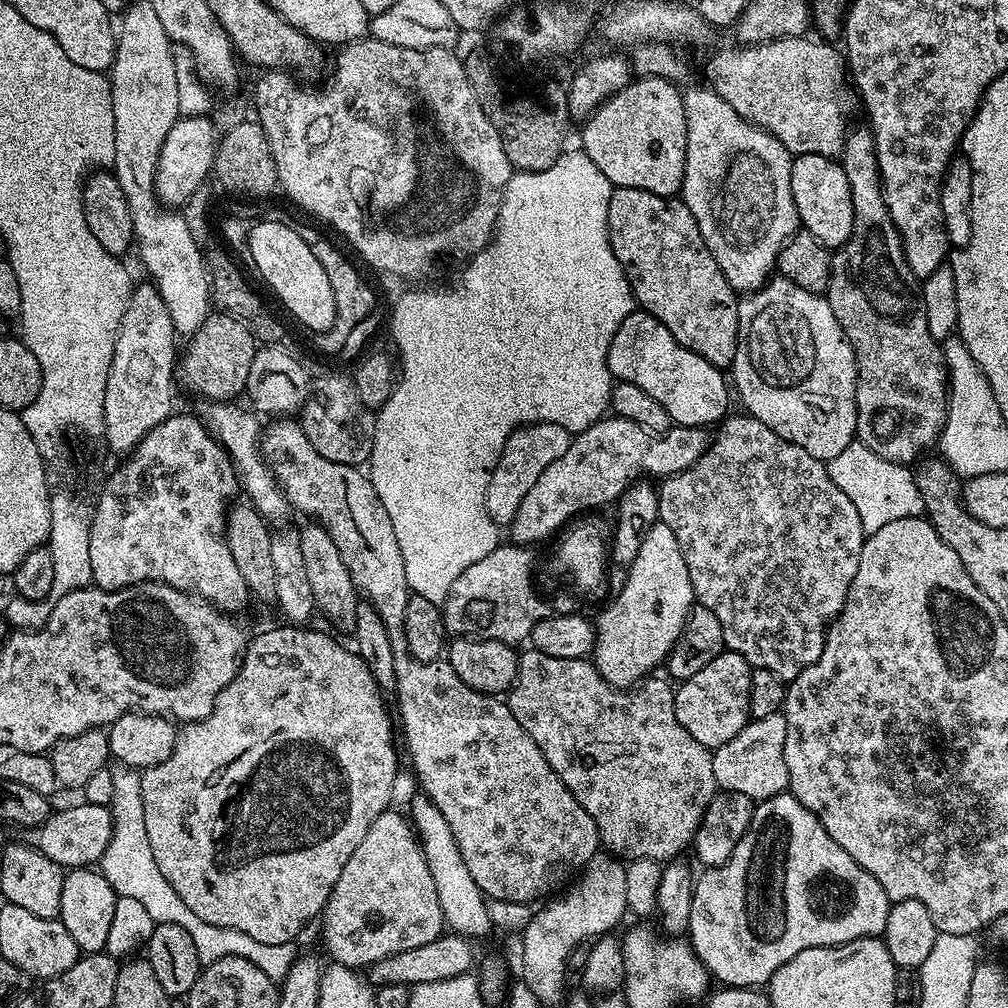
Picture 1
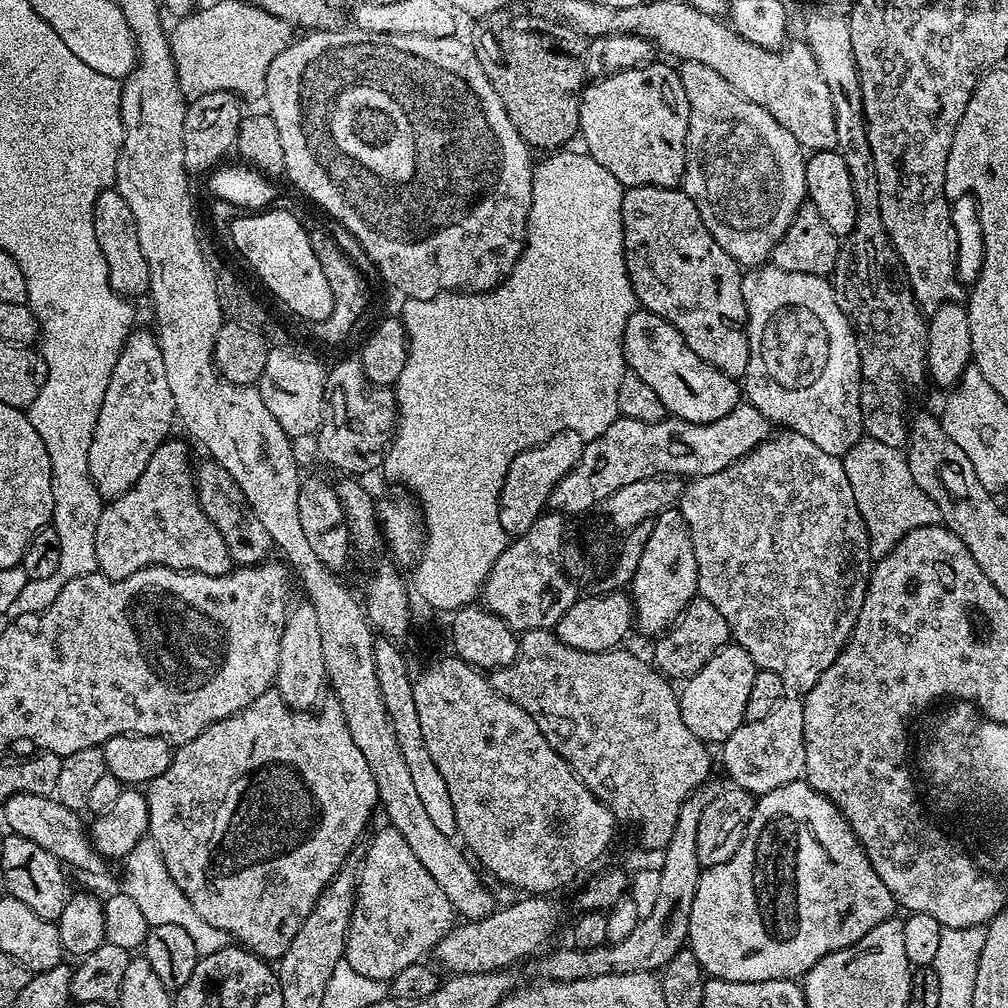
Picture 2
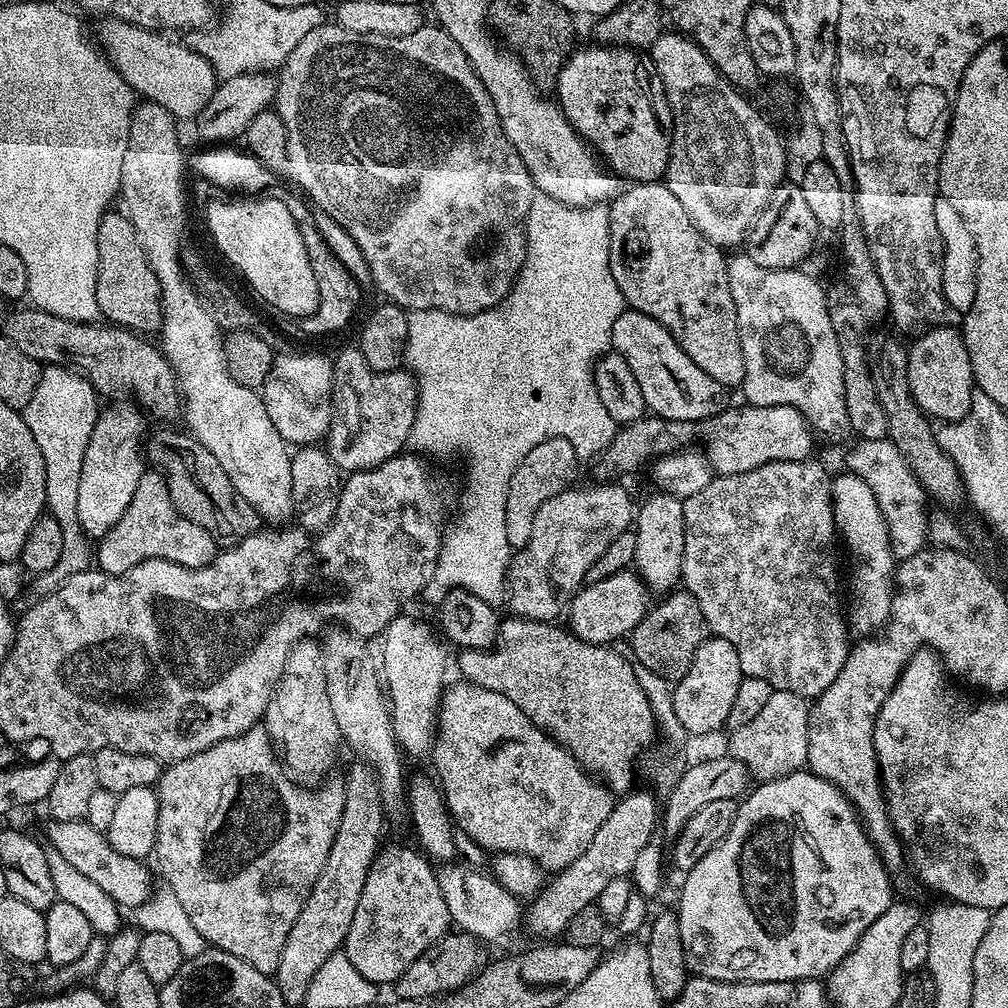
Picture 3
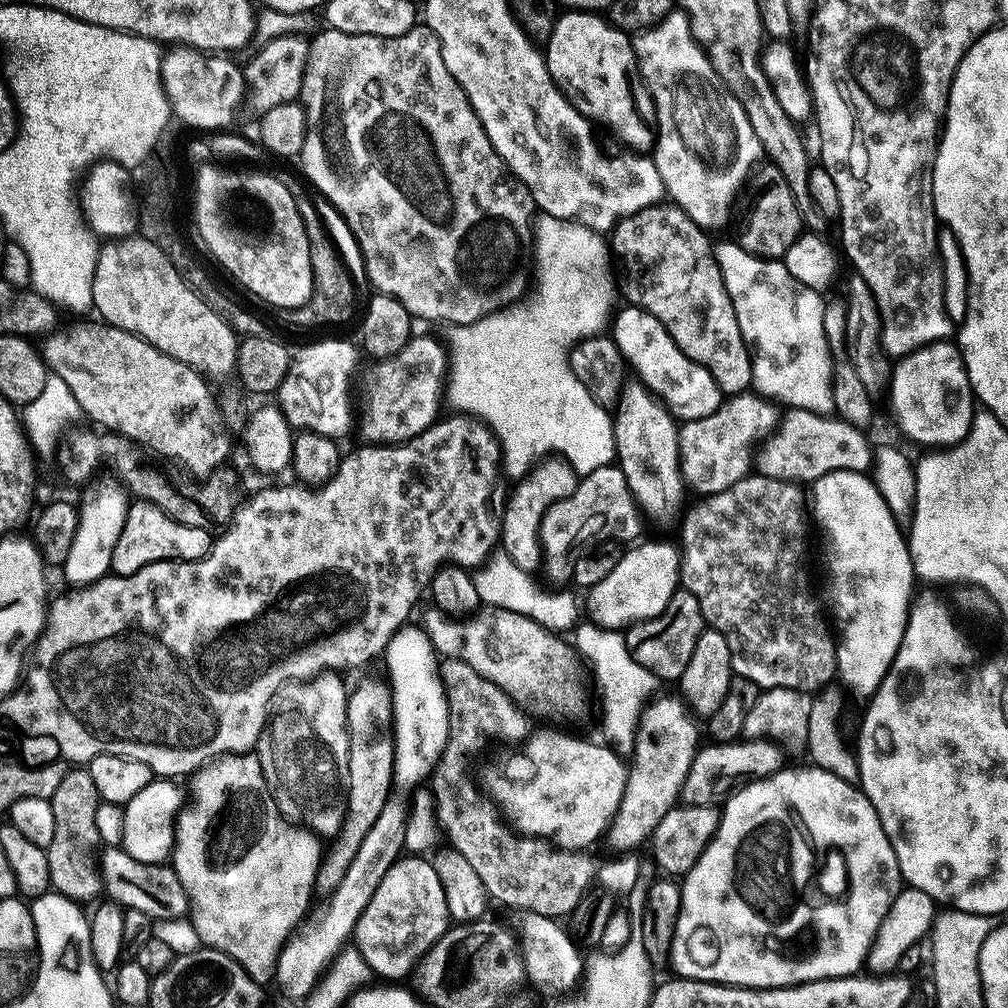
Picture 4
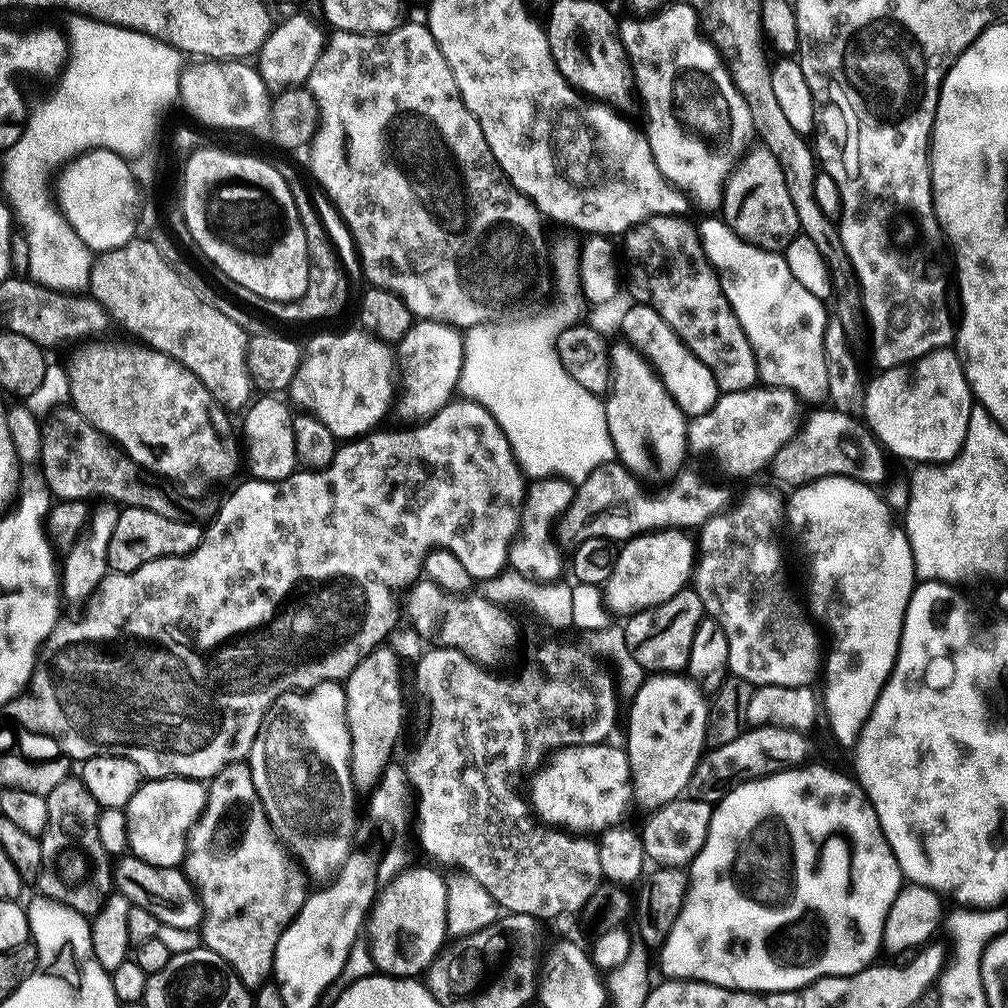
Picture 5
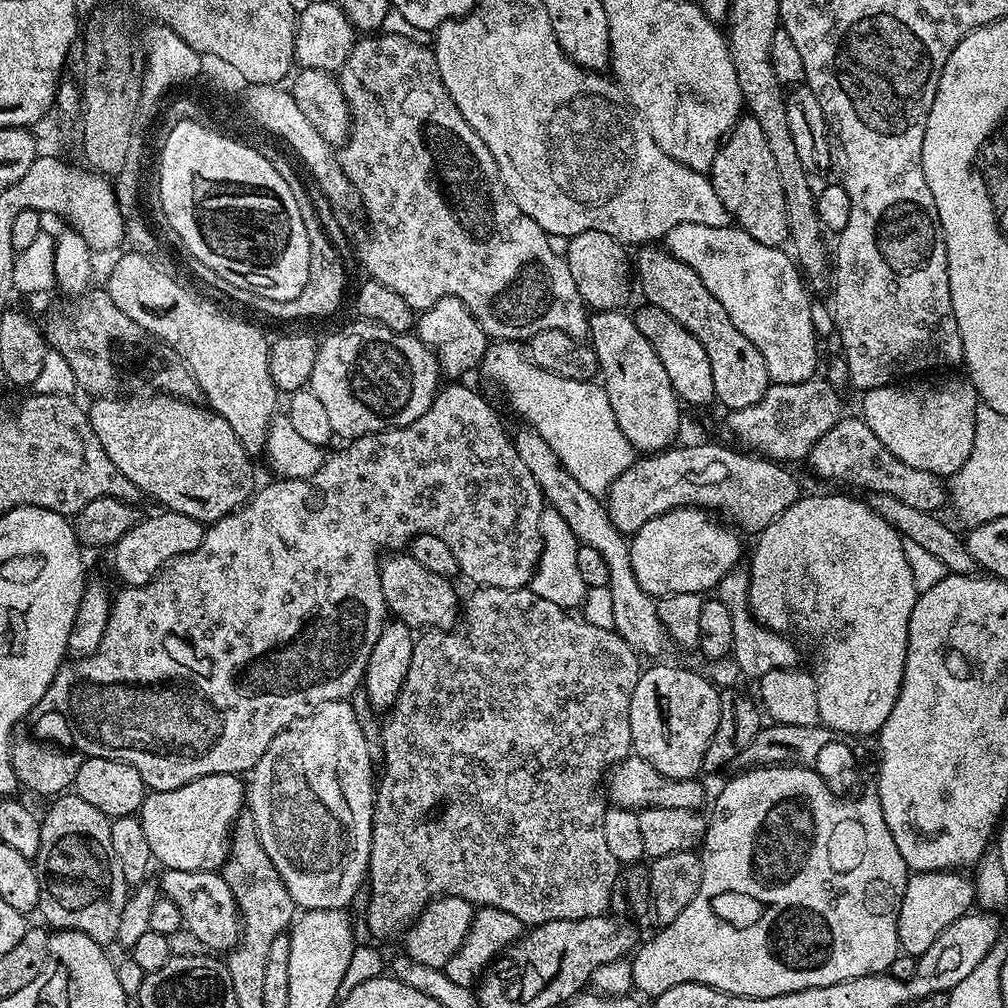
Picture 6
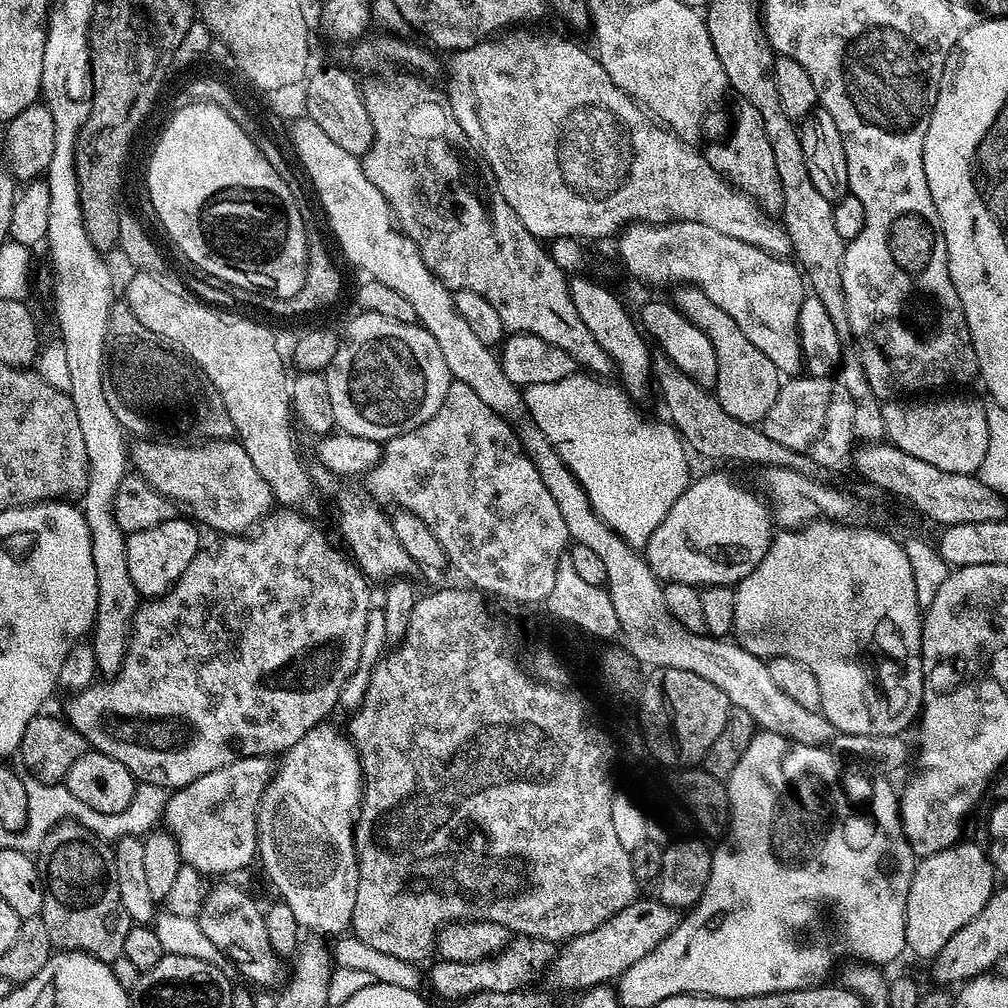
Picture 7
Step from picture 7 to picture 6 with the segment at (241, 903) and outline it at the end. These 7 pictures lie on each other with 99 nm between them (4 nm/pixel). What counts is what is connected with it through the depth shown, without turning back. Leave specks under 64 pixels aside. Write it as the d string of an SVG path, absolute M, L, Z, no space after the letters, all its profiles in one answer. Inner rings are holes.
M164 868L161 871L158 888L167 900L178 906L183 931L188 933L197 945L205 944L208 947L205 949L208 950L216 950L212 948L231 950L235 948L236 941L240 938L242 927L240 912L236 908L234 896L230 886L226 886L223 875L219 871L212 871L191 872Z

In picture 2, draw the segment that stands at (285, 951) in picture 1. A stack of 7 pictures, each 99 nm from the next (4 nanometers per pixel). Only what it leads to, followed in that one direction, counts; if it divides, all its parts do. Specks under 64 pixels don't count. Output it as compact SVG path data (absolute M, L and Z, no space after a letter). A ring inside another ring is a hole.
M151 839L139 840L134 846L134 850L130 850L128 855L123 857L122 864L128 871L124 876L122 892L134 900L135 905L142 910L142 915L150 926L154 924L182 926L182 930L186 930L186 934L190 934L190 942L194 942L197 957L214 954L214 950L222 950L226 947L230 940L228 933L210 926L210 922L206 922L202 918L202 914L198 914L198 910L194 910L194 906L190 906L186 894L182 894L182 890L178 890L174 878L170 878L170 874L166 870L166 862L162 862L162 854L152 845Z

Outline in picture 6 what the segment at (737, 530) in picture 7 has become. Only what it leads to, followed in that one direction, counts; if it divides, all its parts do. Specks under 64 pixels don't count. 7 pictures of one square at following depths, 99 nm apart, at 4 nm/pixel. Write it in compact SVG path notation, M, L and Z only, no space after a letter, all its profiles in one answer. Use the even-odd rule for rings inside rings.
M675 508L650 518L634 533L628 546L630 566L642 590L654 598L683 592L704 594L707 588L715 589L720 579L741 563L739 538L708 516L703 508Z

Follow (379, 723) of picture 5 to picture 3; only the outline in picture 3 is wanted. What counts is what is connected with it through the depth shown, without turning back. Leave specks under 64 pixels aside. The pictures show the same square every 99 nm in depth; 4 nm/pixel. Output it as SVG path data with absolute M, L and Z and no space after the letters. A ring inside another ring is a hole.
M354 764L356 765L348 772L348 780L343 781L342 818L338 822L326 866L322 866L322 874L318 874L282 946L282 958L278 962L274 979L288 1006L303 1005L306 990L310 990L310 982L313 981L314 974L318 974L322 962L326 962L330 954L343 949L350 922L354 922L354 910L358 910L358 898L362 898L362 886L366 886L366 874L382 848L380 835L384 832L386 811L379 794L376 772L369 764Z

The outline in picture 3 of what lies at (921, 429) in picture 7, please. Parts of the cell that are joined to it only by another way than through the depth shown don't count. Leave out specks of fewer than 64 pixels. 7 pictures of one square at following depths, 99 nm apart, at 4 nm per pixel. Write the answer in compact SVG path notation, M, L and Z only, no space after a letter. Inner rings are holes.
M956 326L930 328L919 333L908 348L908 377L914 402L936 422L966 418L974 391L974 377L963 331Z

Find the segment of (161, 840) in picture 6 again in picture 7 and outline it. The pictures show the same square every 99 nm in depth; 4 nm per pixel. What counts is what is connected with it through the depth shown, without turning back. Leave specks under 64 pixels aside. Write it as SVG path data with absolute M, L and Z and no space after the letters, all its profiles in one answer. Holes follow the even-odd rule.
M251 756L250 758L242 758L230 762L226 766L222 766L218 770L214 770L210 774L202 774L202 778L198 778L194 782L190 782L185 788L175 789L167 797L167 804L164 808L162 824L169 834L176 840L176 845L180 851L180 859L187 867L197 868L199 872L220 876L223 872L240 872L248 863L257 859L257 840L256 840L256 816L259 814L260 799L263 797L263 792L266 790L268 783L272 780L274 773L274 764L269 757L266 756Z

